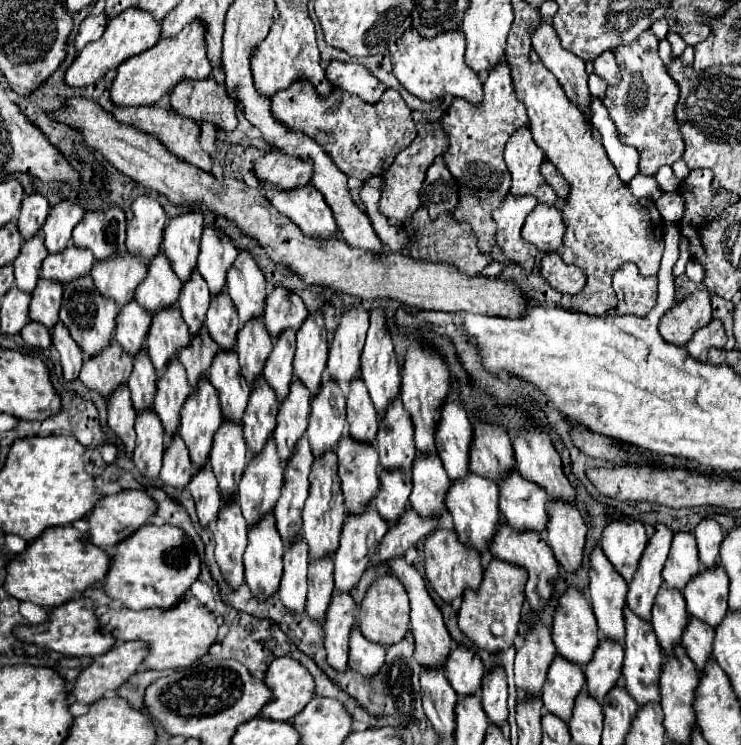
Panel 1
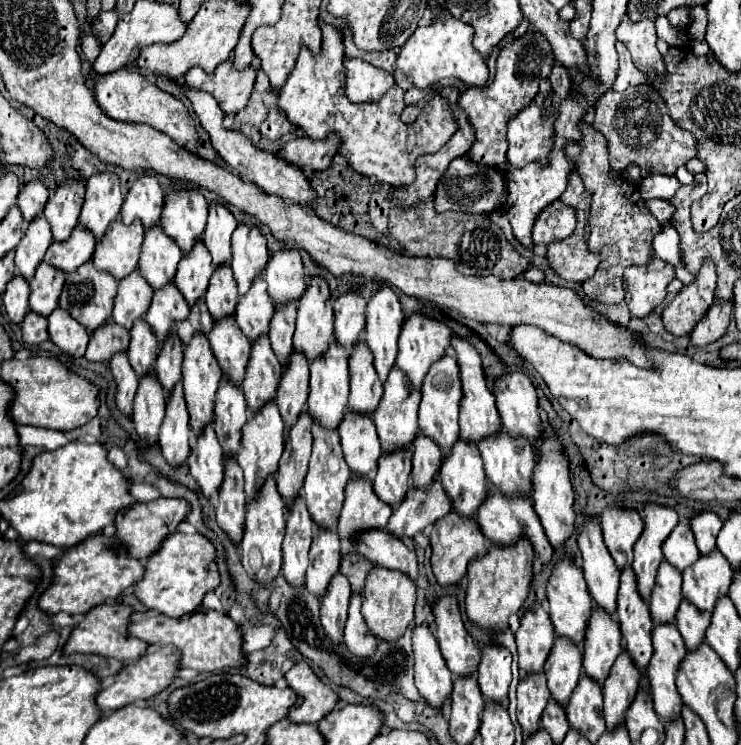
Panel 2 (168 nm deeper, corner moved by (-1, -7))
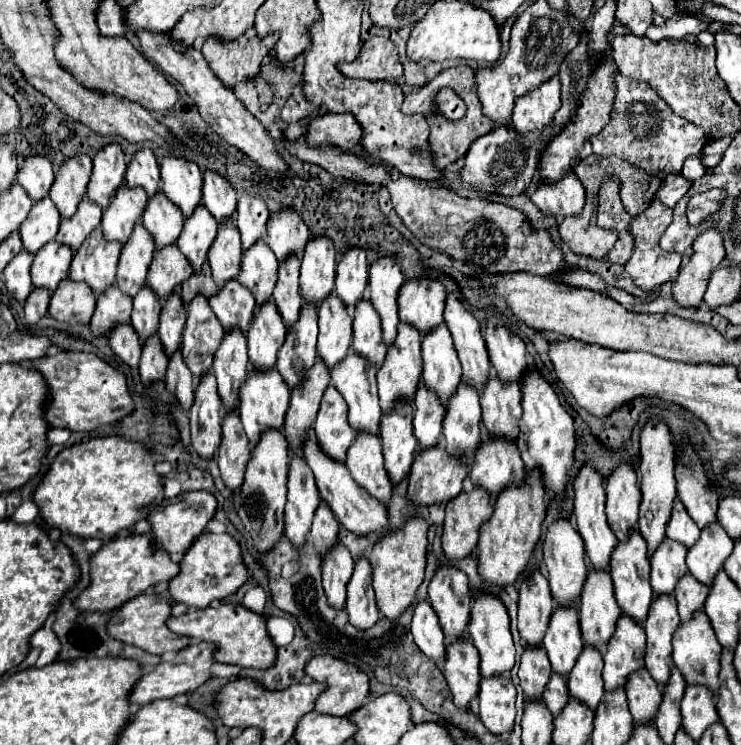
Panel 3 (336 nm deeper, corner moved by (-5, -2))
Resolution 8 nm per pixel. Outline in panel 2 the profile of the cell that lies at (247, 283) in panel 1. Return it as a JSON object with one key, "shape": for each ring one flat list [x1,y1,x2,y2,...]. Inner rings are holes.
{"shape":[[238,224,232,236,232,272,238,284,238,294,246,294,254,278,262,276,268,262,266,238,260,234,258,228,248,224]]}

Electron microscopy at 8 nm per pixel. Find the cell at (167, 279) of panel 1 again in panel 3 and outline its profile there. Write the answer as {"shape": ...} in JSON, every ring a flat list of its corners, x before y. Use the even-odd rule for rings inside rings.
{"shape":[[158,191,148,199,142,213,142,223,154,235,156,249,162,249,176,243,184,225,184,215,162,191]]}

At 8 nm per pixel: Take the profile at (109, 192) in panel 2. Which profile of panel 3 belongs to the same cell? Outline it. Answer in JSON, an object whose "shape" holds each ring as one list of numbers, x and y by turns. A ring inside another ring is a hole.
{"shape":[[116,141,102,147,94,155,94,169,88,183,88,197,106,209,110,205,110,197,124,181,124,171,126,171,126,157,122,147]]}

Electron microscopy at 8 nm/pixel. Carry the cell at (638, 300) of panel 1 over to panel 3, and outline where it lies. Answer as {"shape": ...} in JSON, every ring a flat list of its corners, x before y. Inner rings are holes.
{"shape":[[654,199,650,207,644,213,636,215,636,219,630,223,630,235,634,237,634,251,632,251,630,261,626,263,626,271,630,273,632,281,646,291,660,287,664,281,674,281,678,275,682,255,676,251,662,251,658,245,662,231,668,227,670,219,672,219,672,209,662,205,658,199]]}

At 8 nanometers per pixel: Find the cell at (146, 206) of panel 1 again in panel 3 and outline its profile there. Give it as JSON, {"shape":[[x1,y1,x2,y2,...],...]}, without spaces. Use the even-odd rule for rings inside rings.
{"shape":[[144,147,134,153,124,179,128,187,144,187,148,197,160,191,160,167,152,149]]}

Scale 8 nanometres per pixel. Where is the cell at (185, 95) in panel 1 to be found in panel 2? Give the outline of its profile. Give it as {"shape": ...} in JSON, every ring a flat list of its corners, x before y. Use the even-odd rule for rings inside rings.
{"shape":[[226,60,212,72,212,76,206,76,202,68,190,68,190,72,186,72,184,76,184,82,192,90,210,92,218,100,224,114,238,114,240,110,244,110,252,94,254,78,254,68,238,72,230,66,230,60]]}

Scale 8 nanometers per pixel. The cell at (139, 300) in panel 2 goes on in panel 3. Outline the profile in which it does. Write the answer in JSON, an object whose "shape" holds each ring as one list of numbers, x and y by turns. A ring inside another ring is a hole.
{"shape":[[138,221,118,261,116,283,124,293,134,297,146,285,146,273,154,251,154,237,150,235,150,231,146,231,142,221]]}

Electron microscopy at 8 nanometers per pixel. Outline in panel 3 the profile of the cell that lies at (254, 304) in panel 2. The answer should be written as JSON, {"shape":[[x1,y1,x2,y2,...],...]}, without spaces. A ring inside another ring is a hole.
{"shape":[[258,239,250,249,242,253,238,279,256,297,256,305,262,305,272,299,276,275,278,259,274,257,272,249,266,245,264,239]]}

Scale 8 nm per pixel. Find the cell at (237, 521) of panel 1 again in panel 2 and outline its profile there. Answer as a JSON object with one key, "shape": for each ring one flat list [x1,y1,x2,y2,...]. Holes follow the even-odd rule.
{"shape":[[224,464,224,482,218,492,216,504,216,522,228,534,228,538,240,546,244,538,244,520,246,520,246,498,244,498,244,478,242,468,234,464]]}

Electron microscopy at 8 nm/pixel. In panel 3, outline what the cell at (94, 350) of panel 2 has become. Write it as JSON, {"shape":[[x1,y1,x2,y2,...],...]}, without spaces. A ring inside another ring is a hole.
{"shape":[[110,285,96,301,92,315,92,329,96,335,108,335,110,329,118,323,130,323,132,297,122,293,118,285]]}

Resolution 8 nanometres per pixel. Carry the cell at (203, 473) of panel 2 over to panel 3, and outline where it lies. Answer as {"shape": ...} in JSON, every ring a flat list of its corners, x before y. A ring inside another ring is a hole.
{"shape":[[212,371,204,373,194,389,190,427,192,447,200,457,210,459,222,439,222,401,218,399,218,387]]}

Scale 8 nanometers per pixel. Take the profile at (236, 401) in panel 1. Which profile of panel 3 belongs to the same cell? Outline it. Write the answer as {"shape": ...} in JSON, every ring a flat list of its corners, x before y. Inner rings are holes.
{"shape":[[230,279,216,295,210,297,210,307,226,331,230,327,244,327,248,333,256,301,238,279]]}

